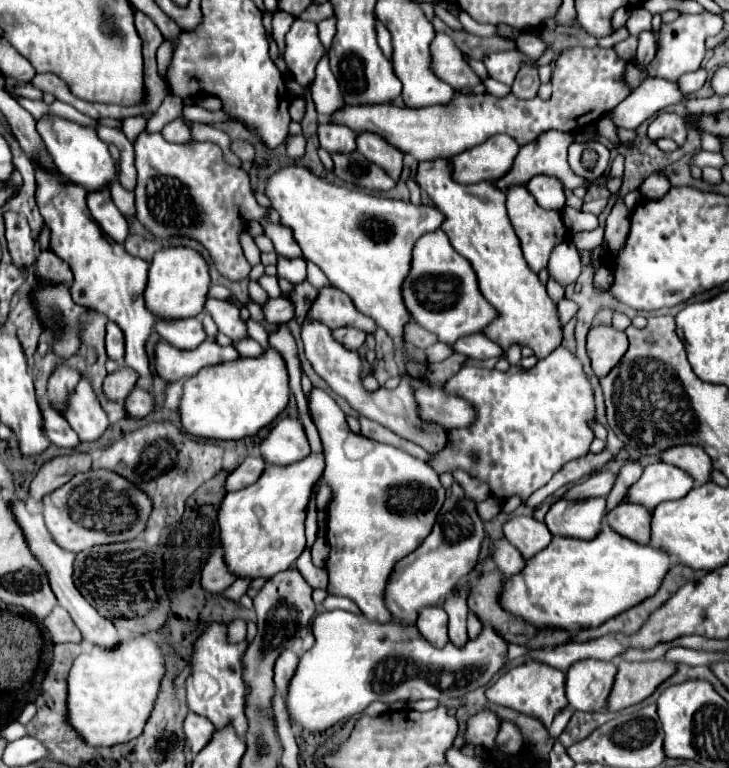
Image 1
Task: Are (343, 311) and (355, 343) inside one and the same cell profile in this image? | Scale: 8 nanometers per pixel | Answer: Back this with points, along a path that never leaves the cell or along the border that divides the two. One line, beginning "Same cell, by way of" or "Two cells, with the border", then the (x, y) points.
Two cells, with the border (333, 331), (336, 328), (341, 328), (344, 326), (353, 326), (367, 333)

